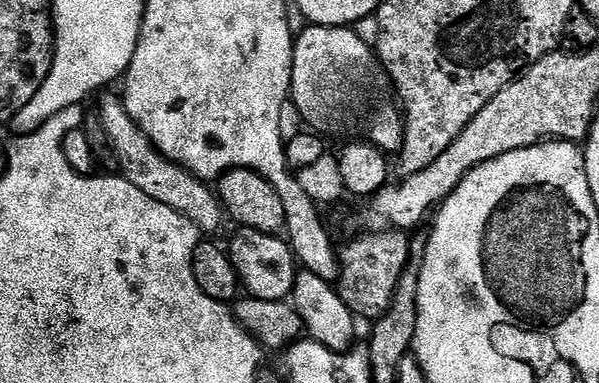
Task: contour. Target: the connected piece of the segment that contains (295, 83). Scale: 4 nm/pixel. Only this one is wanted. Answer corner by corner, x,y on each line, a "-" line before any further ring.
307,24
297,34
288,98
311,131
323,136
365,136
383,152
402,149
406,131
403,111
388,93
388,82
375,51
352,28

